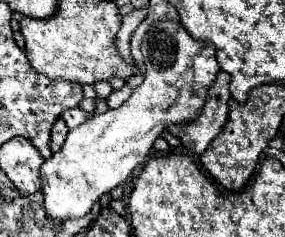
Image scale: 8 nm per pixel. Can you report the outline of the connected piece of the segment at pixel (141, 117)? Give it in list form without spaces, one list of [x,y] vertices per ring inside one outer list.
[[[156,22],[142,40],[146,64],[144,82],[116,110],[106,110],[96,118],[68,132],[64,146],[44,160],[40,168],[44,210],[50,220],[82,218],[112,188],[126,182],[132,170],[144,162],[154,140],[168,124],[190,122],[200,112],[206,92],[220,66],[208,44],[200,44],[180,28],[178,22]]]

